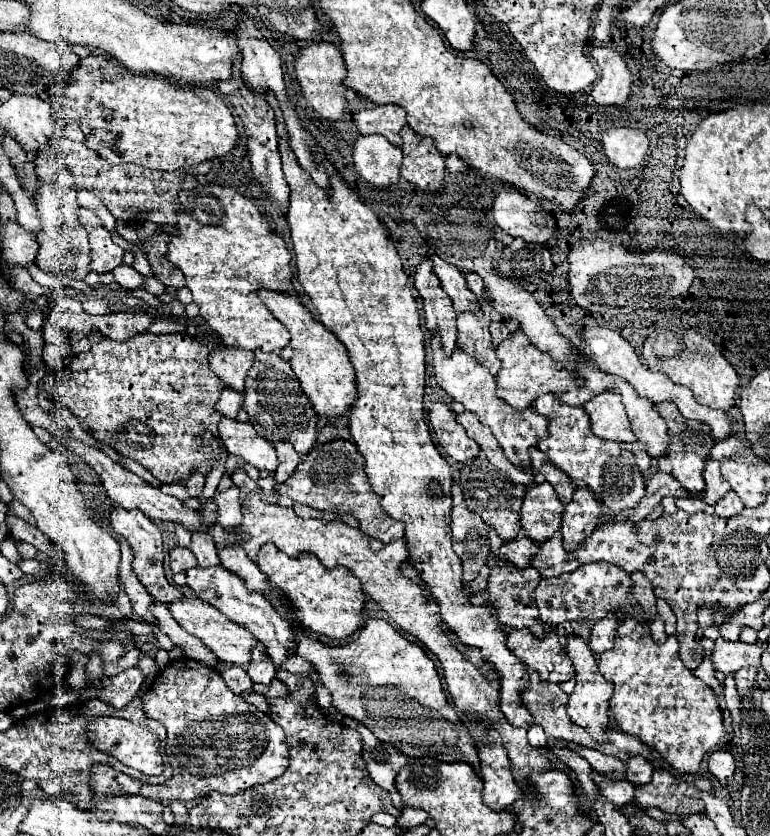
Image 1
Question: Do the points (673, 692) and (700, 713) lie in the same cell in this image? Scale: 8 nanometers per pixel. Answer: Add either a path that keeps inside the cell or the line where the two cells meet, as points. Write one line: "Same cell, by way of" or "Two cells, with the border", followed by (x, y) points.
Same cell, by way of (677, 688), (690, 699)

